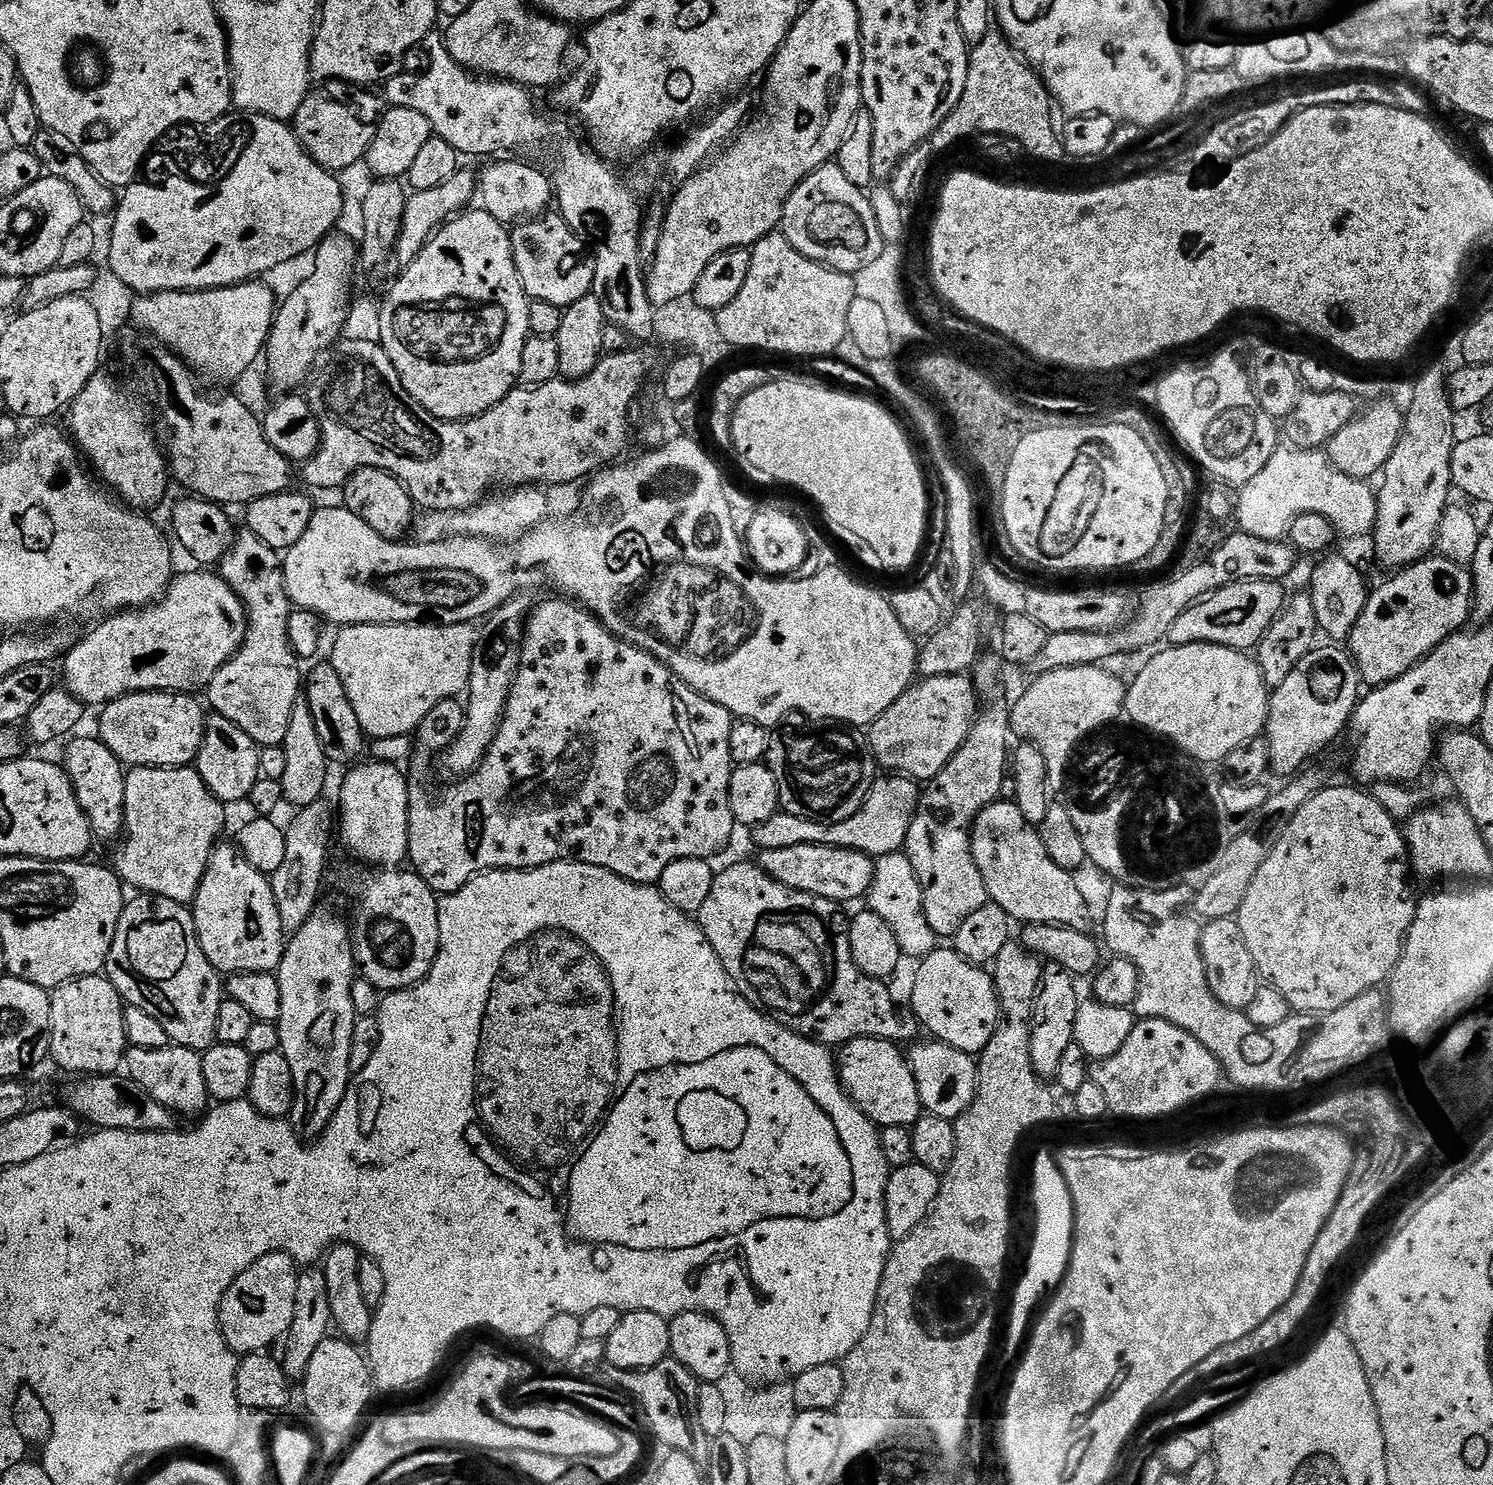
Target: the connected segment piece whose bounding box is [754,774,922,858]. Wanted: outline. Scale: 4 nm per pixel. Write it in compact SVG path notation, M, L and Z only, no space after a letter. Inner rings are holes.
M884 774L872 784L871 790L866 794L866 802L862 802L858 814L854 814L854 818L846 818L846 822L823 824L817 820L798 818L781 810L774 818L770 818L770 822L762 822L754 829L757 849L786 850L786 846L825 844L831 848L865 852L873 858L889 856L891 852L899 852L907 845L910 822L914 822L921 791L921 785L910 776Z

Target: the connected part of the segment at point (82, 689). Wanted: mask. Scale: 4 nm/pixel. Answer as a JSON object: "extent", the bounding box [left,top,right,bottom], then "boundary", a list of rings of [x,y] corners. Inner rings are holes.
{"extent":[62,570,248,706],"boundary":[[[196,570],[200,572],[184,572],[175,577],[169,584],[167,592],[160,597],[154,604],[149,604],[147,608],[138,608],[135,610],[125,610],[109,615],[88,637],[77,639],[76,645],[72,647],[67,656],[63,657],[64,680],[62,676],[63,687],[67,688],[72,696],[76,696],[85,706],[103,706],[119,696],[127,696],[130,692],[179,692],[181,694],[196,694],[207,689],[208,684],[214,678],[214,674],[225,662],[233,656],[241,646],[244,645],[244,639],[248,633],[248,612],[244,609],[244,603],[230,590],[230,586],[215,571]]]}

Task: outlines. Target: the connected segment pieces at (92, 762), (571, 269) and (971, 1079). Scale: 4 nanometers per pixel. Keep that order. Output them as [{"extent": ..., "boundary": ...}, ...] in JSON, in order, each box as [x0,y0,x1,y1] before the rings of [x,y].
[{"extent":[62,736,126,841],"boundary":[[[80,736],[67,741],[62,767],[67,772],[76,791],[78,802],[90,822],[90,830],[97,841],[112,840],[124,831],[126,810],[126,765],[117,758],[114,750],[104,745],[103,740],[92,736]]]},{"extent":[510,214,596,310],"boundary":[[[541,214],[525,219],[511,229],[510,235],[516,269],[529,301],[550,302],[550,306],[563,310],[578,302],[578,298],[591,293],[596,261],[590,255],[585,241],[576,236],[574,230],[570,230],[563,216]]]},{"extent":[907,1042,977,1122],"boundary":[[[916,1042],[907,1049],[908,1064],[912,1067],[914,1082],[918,1082],[920,1107],[927,1115],[946,1118],[955,1122],[974,1102],[976,1097],[977,1061],[973,1053],[954,1050],[954,1046],[939,1042],[920,1044]]]}]

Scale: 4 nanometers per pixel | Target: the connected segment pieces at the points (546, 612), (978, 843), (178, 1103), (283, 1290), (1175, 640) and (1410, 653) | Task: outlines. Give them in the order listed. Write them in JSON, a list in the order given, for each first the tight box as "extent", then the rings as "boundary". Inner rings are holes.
[{"extent":[406,598,738,894],"boundary":[[[556,598],[556,599],[560,599],[560,600],[548,600],[548,601],[546,601],[546,602],[545,602],[545,604],[540,604],[540,603],[537,603],[537,604],[536,604],[536,605],[535,605],[535,607],[533,607],[533,609],[532,609],[532,611],[531,611],[531,613],[530,613],[530,615],[529,615],[529,617],[528,617],[528,622],[527,622],[527,624],[525,624],[525,626],[524,626],[524,641],[523,641],[523,642],[522,642],[522,650],[521,650],[521,651],[520,651],[520,665],[519,665],[519,666],[518,666],[518,670],[517,670],[517,671],[516,671],[516,677],[515,677],[515,678],[514,678],[514,682],[513,682],[513,683],[512,683],[512,689],[511,689],[511,690],[510,690],[510,698],[509,698],[509,699],[508,699],[508,705],[507,705],[507,706],[506,706],[506,710],[505,710],[505,711],[504,711],[504,717],[503,717],[503,718],[502,718],[502,722],[501,722],[501,723],[500,723],[500,729],[499,729],[499,730],[498,730],[498,734],[497,734],[497,735],[496,735],[496,737],[495,737],[495,738],[494,738],[494,742],[493,742],[493,743],[492,743],[492,745],[491,745],[491,746],[490,746],[490,750],[489,750],[489,751],[488,751],[488,752],[487,752],[487,753],[486,753],[486,755],[484,755],[484,761],[483,761],[483,762],[482,762],[482,763],[481,763],[481,764],[480,764],[480,765],[479,765],[479,766],[478,766],[478,767],[477,767],[477,768],[476,768],[476,770],[475,770],[475,772],[473,772],[473,773],[472,773],[472,775],[471,775],[471,776],[465,776],[465,777],[463,777],[463,778],[460,778],[460,779],[457,779],[457,780],[456,780],[456,781],[455,781],[455,782],[448,782],[448,785],[446,785],[446,786],[445,786],[445,788],[435,788],[435,786],[434,786],[434,785],[432,785],[432,784],[428,784],[428,779],[430,779],[430,778],[431,778],[431,776],[432,776],[432,768],[431,768],[431,766],[430,766],[430,765],[428,765],[428,763],[430,763],[430,762],[431,762],[431,760],[432,760],[432,763],[433,763],[433,760],[434,760],[434,754],[439,754],[439,753],[441,753],[441,752],[443,752],[443,751],[444,751],[444,749],[446,749],[446,748],[449,748],[449,746],[451,746],[451,744],[453,744],[453,742],[455,742],[455,740],[456,740],[456,739],[457,739],[457,738],[458,738],[458,734],[459,734],[459,733],[460,733],[460,731],[461,731],[461,730],[462,730],[462,726],[463,726],[463,725],[464,725],[464,717],[465,717],[465,715],[466,715],[466,708],[465,708],[465,705],[464,705],[464,704],[463,704],[463,703],[460,703],[460,702],[457,702],[457,701],[456,701],[456,700],[443,700],[443,701],[442,701],[442,702],[441,702],[441,704],[439,704],[439,705],[438,705],[438,706],[434,706],[434,710],[430,710],[430,714],[426,714],[426,718],[425,718],[425,719],[424,719],[424,720],[423,720],[423,721],[422,721],[422,723],[420,723],[420,727],[419,727],[419,729],[418,729],[418,744],[419,744],[419,747],[420,747],[420,749],[419,749],[419,751],[417,751],[417,752],[416,752],[416,753],[415,753],[415,755],[413,755],[413,756],[412,756],[412,758],[411,758],[411,760],[410,760],[410,766],[412,766],[412,769],[410,769],[410,770],[409,770],[409,769],[407,769],[407,772],[406,772],[406,775],[407,775],[407,777],[408,777],[408,860],[409,860],[409,861],[410,861],[410,868],[411,868],[411,871],[413,871],[413,872],[415,872],[415,873],[416,873],[416,875],[418,875],[418,876],[421,876],[421,878],[423,878],[423,879],[424,879],[424,881],[425,881],[425,882],[426,882],[426,886],[430,886],[430,887],[431,887],[431,888],[432,888],[432,890],[433,890],[433,892],[435,892],[435,893],[437,893],[437,894],[447,894],[447,893],[450,893],[450,892],[456,892],[456,891],[457,891],[457,890],[458,890],[458,889],[460,889],[460,888],[461,888],[461,887],[462,887],[462,886],[466,886],[466,882],[470,882],[470,881],[471,881],[471,880],[473,880],[473,879],[474,879],[474,878],[475,878],[475,876],[481,876],[481,875],[482,875],[482,873],[484,873],[484,872],[494,872],[494,871],[496,871],[496,869],[497,869],[497,868],[541,868],[541,867],[542,867],[542,866],[546,866],[546,865],[547,865],[547,864],[553,864],[553,863],[554,863],[554,862],[558,862],[558,861],[559,861],[559,860],[572,860],[572,861],[574,861],[574,862],[575,862],[575,863],[576,863],[576,864],[585,864],[585,865],[586,865],[586,866],[598,866],[598,867],[599,867],[599,868],[601,868],[601,869],[602,869],[602,870],[610,870],[610,871],[611,871],[611,872],[613,872],[613,873],[614,873],[614,874],[618,874],[618,875],[619,875],[619,876],[621,876],[621,877],[622,877],[622,878],[626,878],[626,879],[627,879],[627,880],[629,880],[629,881],[630,881],[630,882],[634,882],[634,883],[635,883],[635,884],[650,884],[650,885],[655,885],[655,884],[656,884],[656,883],[657,883],[657,882],[658,882],[658,881],[660,881],[660,879],[661,879],[661,878],[662,878],[662,870],[666,870],[666,866],[670,866],[670,862],[678,862],[678,861],[679,861],[679,860],[681,860],[681,859],[682,859],[682,858],[698,858],[698,859],[699,859],[699,860],[708,860],[708,859],[709,859],[709,858],[712,858],[712,855],[714,855],[714,854],[715,854],[715,852],[720,852],[720,851],[722,851],[722,850],[723,850],[723,848],[724,848],[724,847],[726,847],[726,846],[727,846],[727,844],[728,844],[728,843],[730,843],[730,842],[731,842],[731,840],[732,840],[732,831],[734,831],[734,830],[736,830],[736,831],[737,831],[737,828],[738,828],[738,825],[737,825],[737,822],[736,822],[736,819],[735,819],[735,818],[734,818],[734,814],[733,814],[733,813],[732,813],[732,811],[731,811],[731,810],[730,810],[730,778],[731,778],[731,777],[732,777],[732,770],[733,770],[733,767],[734,767],[734,765],[733,765],[733,763],[732,763],[732,759],[731,759],[731,758],[730,758],[730,730],[731,730],[731,729],[732,729],[732,722],[733,722],[733,719],[734,719],[734,717],[733,717],[733,715],[732,715],[732,713],[731,713],[731,712],[727,712],[727,710],[726,710],[726,709],[724,709],[724,708],[723,708],[723,707],[722,707],[722,706],[718,706],[718,705],[717,705],[717,704],[715,704],[715,703],[714,703],[714,702],[710,702],[710,701],[709,701],[709,700],[708,700],[708,699],[707,699],[707,698],[705,698],[705,696],[703,696],[703,695],[702,695],[702,694],[698,694],[698,693],[697,693],[697,692],[695,692],[695,691],[694,691],[694,689],[692,689],[692,688],[691,688],[691,686],[689,686],[689,684],[687,684],[687,683],[686,683],[686,682],[682,682],[682,681],[681,681],[681,680],[680,680],[680,679],[678,679],[678,677],[676,677],[676,675],[674,675],[674,674],[673,674],[673,673],[672,673],[672,671],[671,671],[671,670],[670,670],[670,669],[669,669],[669,668],[668,668],[668,667],[666,667],[666,666],[665,666],[665,664],[663,664],[663,663],[662,663],[662,662],[658,662],[658,658],[654,658],[654,657],[653,657],[653,656],[651,656],[651,655],[650,655],[650,654],[646,654],[646,653],[645,653],[645,652],[644,652],[644,651],[642,651],[642,649],[641,649],[641,648],[635,648],[635,647],[634,647],[634,646],[633,646],[633,645],[632,645],[632,644],[628,644],[628,643],[626,643],[626,641],[624,641],[624,640],[620,640],[620,639],[618,639],[618,638],[617,638],[617,637],[616,637],[616,635],[614,635],[614,634],[613,634],[613,633],[612,633],[612,632],[611,632],[611,630],[610,630],[610,629],[608,629],[608,628],[606,628],[606,627],[604,627],[604,625],[603,625],[603,624],[601,624],[601,623],[600,623],[600,621],[599,621],[599,620],[597,620],[597,619],[596,619],[596,617],[595,617],[595,616],[593,616],[593,615],[592,615],[592,613],[591,613],[591,612],[589,612],[589,611],[588,611],[588,609],[586,609],[586,608],[581,608],[581,607],[580,607],[580,605],[579,605],[579,604],[577,604],[577,603],[575,603],[575,602],[573,602],[573,601],[571,601],[571,600],[569,600],[569,599],[567,599],[567,598]]]},{"extent":[972,799,1088,929],"boundary":[[[997,799],[995,804],[988,804],[972,822],[972,853],[978,870],[982,870],[982,882],[986,882],[988,899],[991,903],[1002,906],[1013,922],[1025,924],[1056,924],[1060,928],[1087,929],[1088,900],[1084,892],[1075,884],[1073,873],[1062,870],[1062,866],[1050,862],[1046,846],[1042,846],[1039,831],[1022,818],[1015,802]]]},{"extent":[123,1043,210,1118],"boundary":[[[169,1043],[162,1050],[138,1050],[129,1047],[124,1053],[123,1067],[126,1069],[128,1079],[138,1082],[154,1102],[162,1102],[177,1117],[196,1116],[200,1118],[207,1113],[210,1107],[210,1097],[206,1090],[206,1078],[202,1074],[201,1053],[184,1048],[180,1044]]]},{"extent":[220,1252,300,1354],"boundary":[[[275,1252],[266,1254],[254,1262],[226,1290],[226,1294],[220,1300],[220,1329],[224,1335],[224,1341],[237,1354],[247,1354],[249,1352],[264,1352],[272,1343],[283,1341],[290,1330],[290,1322],[294,1322],[294,1294],[298,1290],[298,1278],[300,1272],[295,1260],[285,1252]]]},{"extent":[1167,580,1286,650],"boundary":[[[1243,580],[1225,588],[1219,588],[1211,596],[1197,600],[1194,606],[1187,608],[1183,614],[1170,626],[1167,643],[1175,646],[1178,644],[1217,644],[1227,648],[1241,650],[1255,649],[1266,630],[1276,621],[1276,615],[1284,611],[1286,592],[1280,589],[1281,585],[1274,580]]]},{"extent":[1346,554,1472,686],"boundary":[[[1432,554],[1416,564],[1401,568],[1389,575],[1385,584],[1371,589],[1362,618],[1352,628],[1346,641],[1347,651],[1360,672],[1361,681],[1368,686],[1379,686],[1402,678],[1419,660],[1430,655],[1448,636],[1461,631],[1472,614],[1472,574],[1465,565],[1452,561],[1443,554]]]}]

